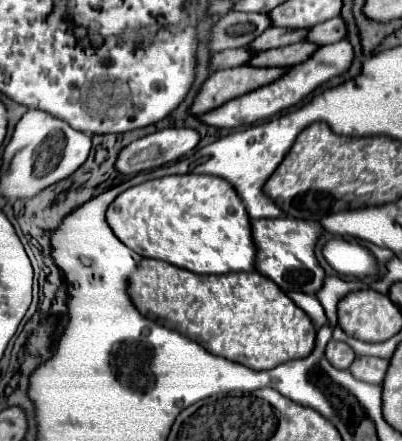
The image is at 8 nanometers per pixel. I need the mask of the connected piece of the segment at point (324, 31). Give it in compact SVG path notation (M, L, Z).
M333 18L333 20L327 20L323 24L317 24L305 36L305 40L313 42L317 46L333 44L333 42L339 42L343 38L345 38L345 24L341 18Z

